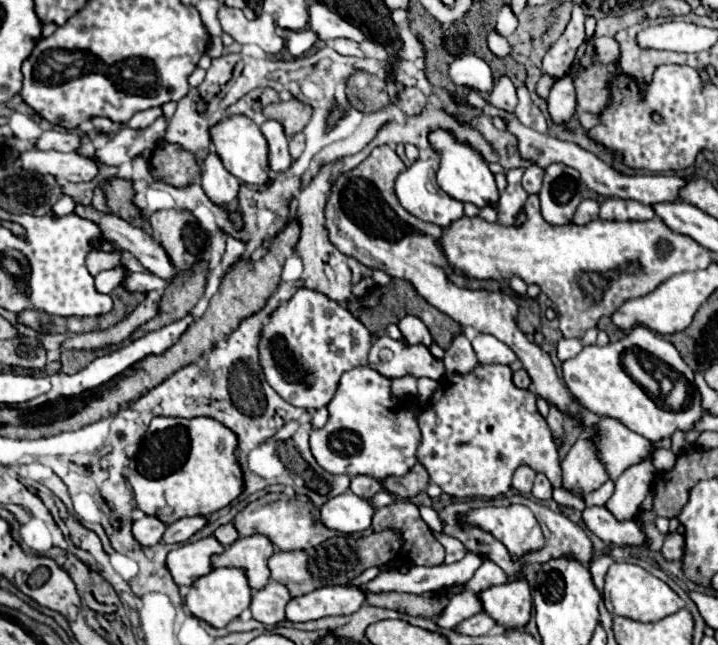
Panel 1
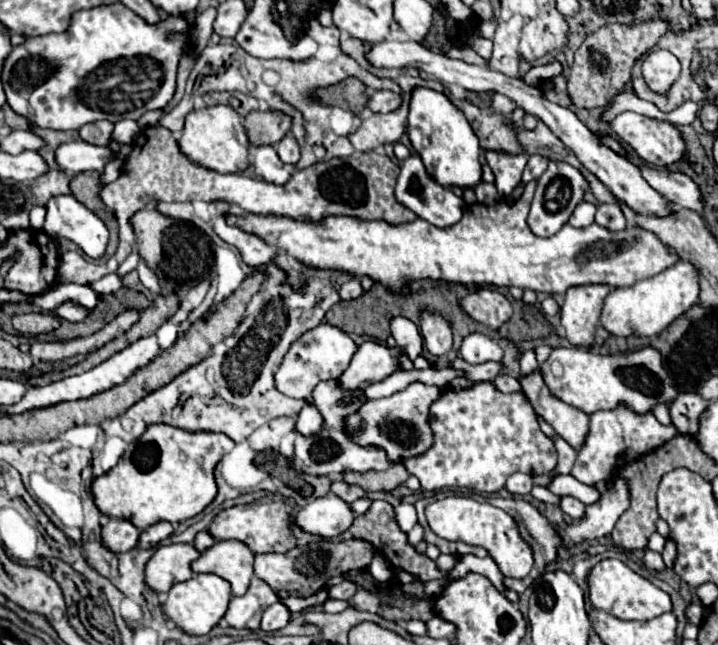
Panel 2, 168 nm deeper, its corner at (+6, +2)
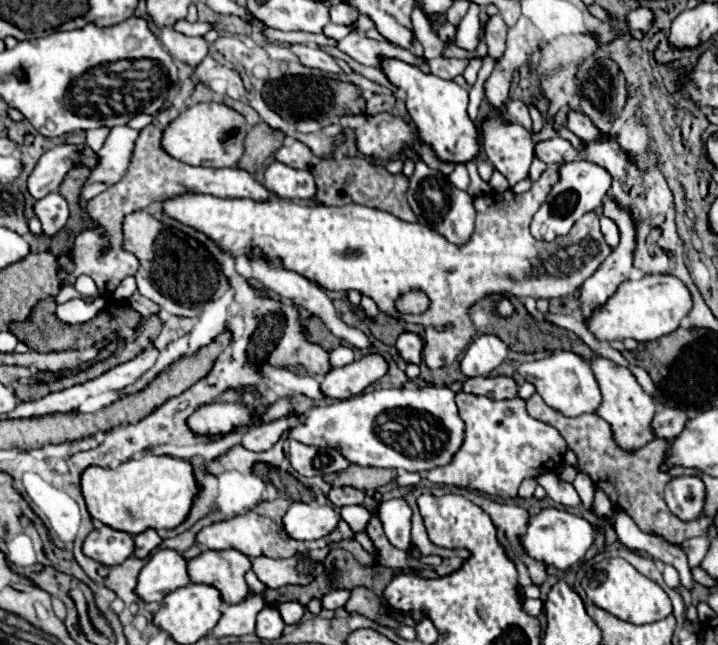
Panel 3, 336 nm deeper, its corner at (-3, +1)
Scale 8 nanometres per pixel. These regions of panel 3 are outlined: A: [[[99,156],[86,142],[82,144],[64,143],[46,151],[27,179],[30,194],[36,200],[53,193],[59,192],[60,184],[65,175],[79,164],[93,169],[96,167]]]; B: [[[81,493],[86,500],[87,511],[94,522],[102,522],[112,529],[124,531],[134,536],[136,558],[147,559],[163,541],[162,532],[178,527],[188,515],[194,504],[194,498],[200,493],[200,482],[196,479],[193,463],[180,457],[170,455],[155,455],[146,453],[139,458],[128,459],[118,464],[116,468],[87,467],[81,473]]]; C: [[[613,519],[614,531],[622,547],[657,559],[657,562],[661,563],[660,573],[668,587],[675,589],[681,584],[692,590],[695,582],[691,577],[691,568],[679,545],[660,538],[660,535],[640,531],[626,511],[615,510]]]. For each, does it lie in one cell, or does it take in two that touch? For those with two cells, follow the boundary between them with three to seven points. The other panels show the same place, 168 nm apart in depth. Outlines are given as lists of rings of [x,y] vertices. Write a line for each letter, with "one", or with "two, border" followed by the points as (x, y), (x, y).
A: one
B: two, border (161, 533), (154, 528), (148, 528), (134, 536)
C: two, border (661, 564), (664, 562), (671, 564), (677, 571), (681, 583)

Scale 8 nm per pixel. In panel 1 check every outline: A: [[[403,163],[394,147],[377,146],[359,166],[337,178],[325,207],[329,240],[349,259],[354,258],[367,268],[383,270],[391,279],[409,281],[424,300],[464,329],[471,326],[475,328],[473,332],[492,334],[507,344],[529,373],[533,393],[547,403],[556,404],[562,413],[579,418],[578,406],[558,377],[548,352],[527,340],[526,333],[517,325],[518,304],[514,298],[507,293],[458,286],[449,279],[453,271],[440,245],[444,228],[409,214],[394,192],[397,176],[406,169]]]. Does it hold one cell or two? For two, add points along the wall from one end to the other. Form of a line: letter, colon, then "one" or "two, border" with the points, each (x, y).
A: one

